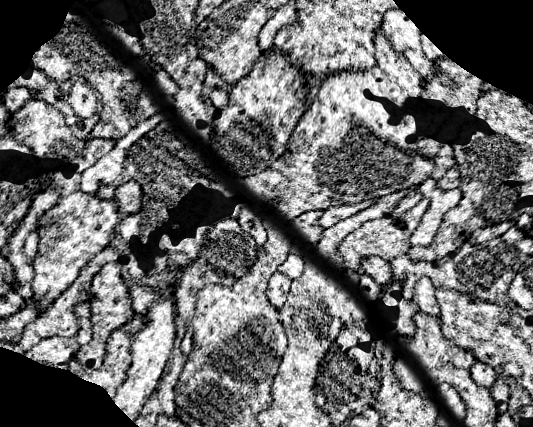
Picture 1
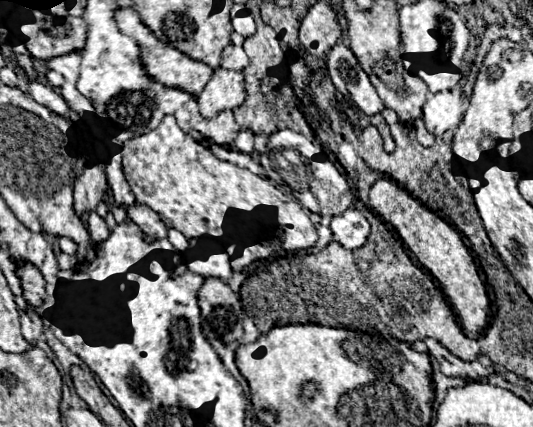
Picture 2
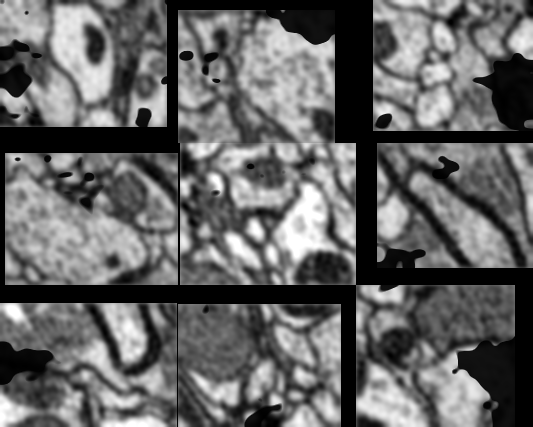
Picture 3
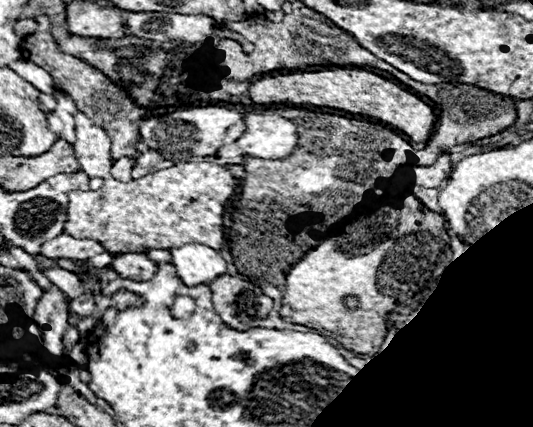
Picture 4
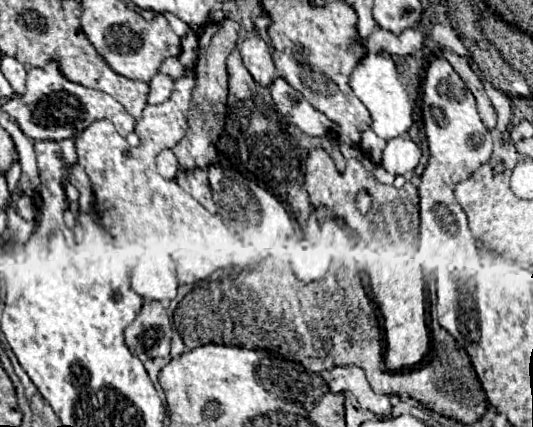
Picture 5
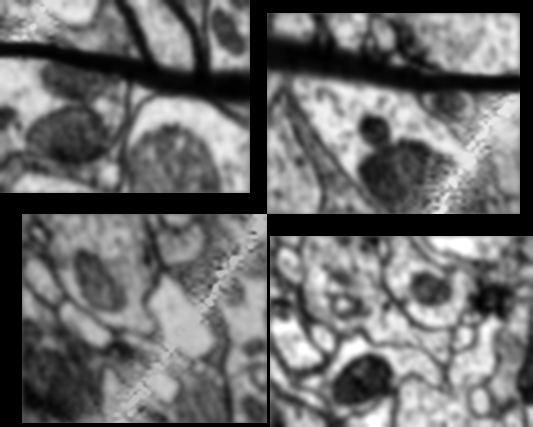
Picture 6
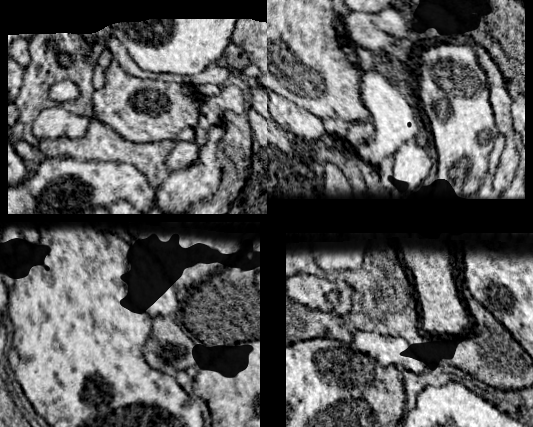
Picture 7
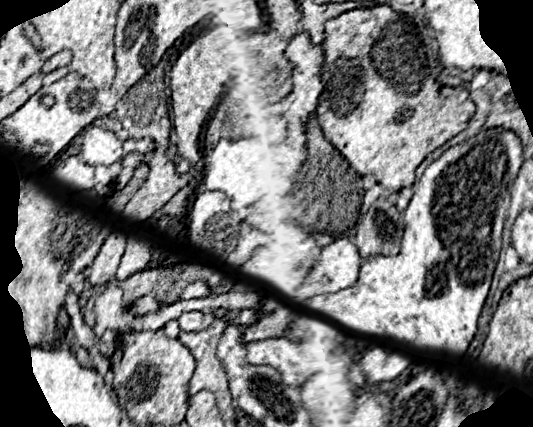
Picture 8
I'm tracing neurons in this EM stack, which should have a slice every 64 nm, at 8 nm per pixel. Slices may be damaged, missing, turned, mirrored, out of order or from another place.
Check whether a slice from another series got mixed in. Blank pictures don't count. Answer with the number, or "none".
1

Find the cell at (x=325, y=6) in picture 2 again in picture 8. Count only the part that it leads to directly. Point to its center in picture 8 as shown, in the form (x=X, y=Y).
(x=109, y=256)

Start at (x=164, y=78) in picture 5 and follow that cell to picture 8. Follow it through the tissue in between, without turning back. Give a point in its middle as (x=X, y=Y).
(x=194, y=319)

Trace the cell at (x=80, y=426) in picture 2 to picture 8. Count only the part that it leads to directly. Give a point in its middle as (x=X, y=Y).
(x=525, y=239)

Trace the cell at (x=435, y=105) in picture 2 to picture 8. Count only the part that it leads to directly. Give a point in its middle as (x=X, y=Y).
(x=98, y=145)

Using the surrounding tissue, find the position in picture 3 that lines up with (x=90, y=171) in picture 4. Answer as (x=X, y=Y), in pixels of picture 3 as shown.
(x=417, y=122)

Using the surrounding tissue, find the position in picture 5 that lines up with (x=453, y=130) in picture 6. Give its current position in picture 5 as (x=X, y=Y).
(x=148, y=369)

